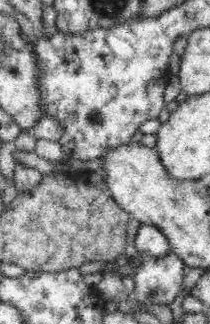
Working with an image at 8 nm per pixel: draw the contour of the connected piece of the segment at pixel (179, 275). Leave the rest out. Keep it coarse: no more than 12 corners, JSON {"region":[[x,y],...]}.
{"region":[[173,250],[143,257],[133,296],[170,305],[182,291],[184,266]]}

